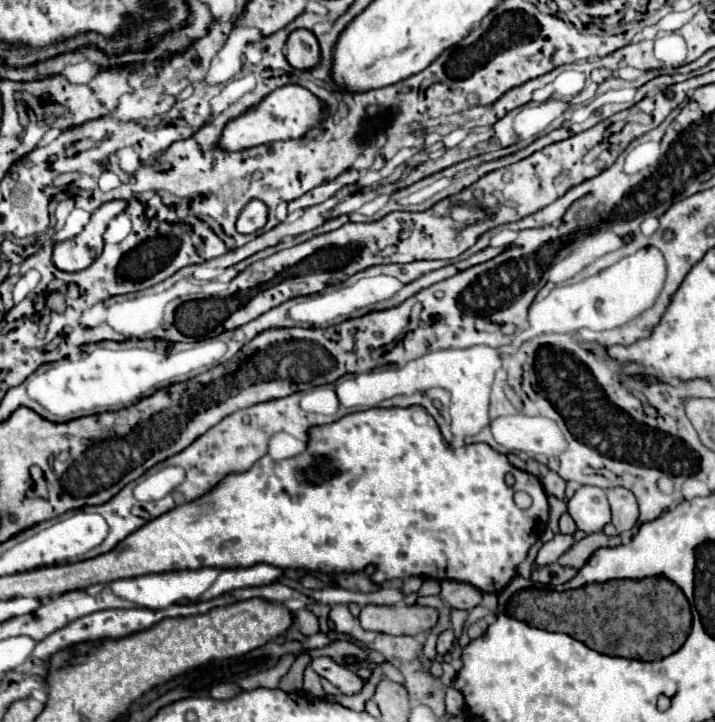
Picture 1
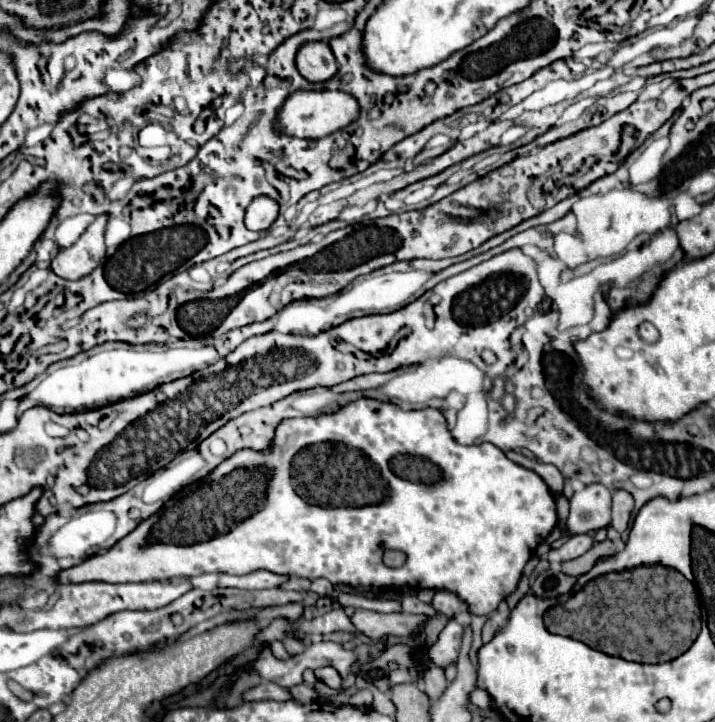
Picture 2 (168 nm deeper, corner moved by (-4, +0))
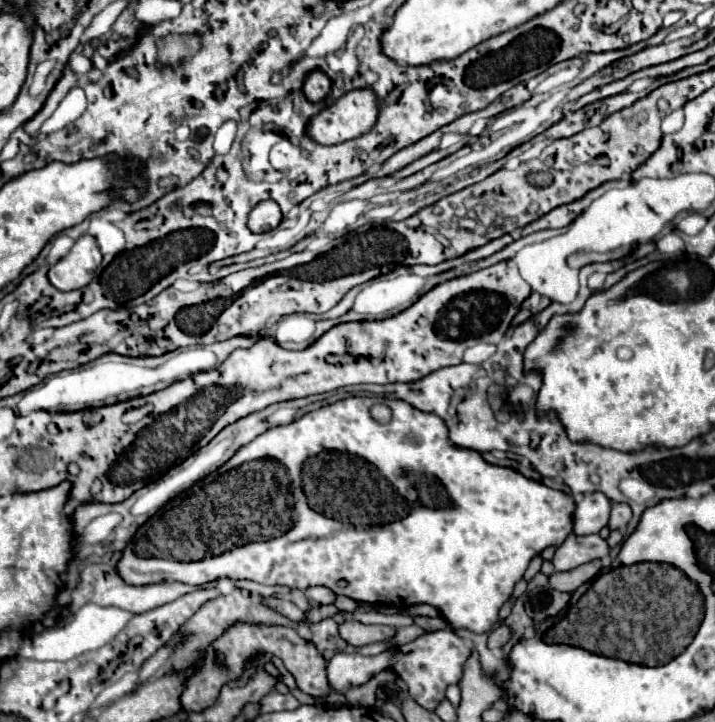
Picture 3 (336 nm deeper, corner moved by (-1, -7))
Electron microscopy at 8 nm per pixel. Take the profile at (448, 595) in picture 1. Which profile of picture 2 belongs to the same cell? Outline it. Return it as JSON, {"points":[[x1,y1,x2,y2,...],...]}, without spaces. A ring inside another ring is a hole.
{"points":[[438,590,434,594,434,600,432,600,432,606,434,610,446,614,448,618,454,618,458,616,460,612,466,612,468,610,468,604,454,592,448,592,448,590]]}

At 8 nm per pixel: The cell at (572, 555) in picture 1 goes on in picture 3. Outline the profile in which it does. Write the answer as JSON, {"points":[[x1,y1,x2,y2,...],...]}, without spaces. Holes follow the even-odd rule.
{"points":[[593,561,593,563,585,563,573,571,565,571,565,573,553,573,549,577,549,587,557,589,557,591,565,591,565,593,573,593,577,587,581,587,583,583,591,581,593,577,597,577,601,571,601,561]]}

